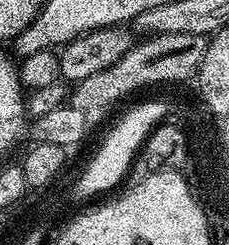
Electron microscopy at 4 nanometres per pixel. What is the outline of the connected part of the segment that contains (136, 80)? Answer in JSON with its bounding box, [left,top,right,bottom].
[68,35,206,113]

